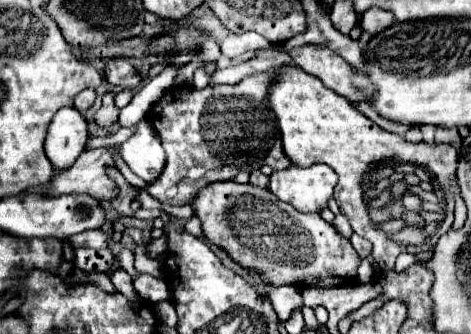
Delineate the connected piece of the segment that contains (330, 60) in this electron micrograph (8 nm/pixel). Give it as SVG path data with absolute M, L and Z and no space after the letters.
M302 44L298 48L292 48L290 56L294 64L318 76L326 88L332 88L350 102L370 100L370 92L374 92L366 76L352 70L348 62L330 48L318 44Z

